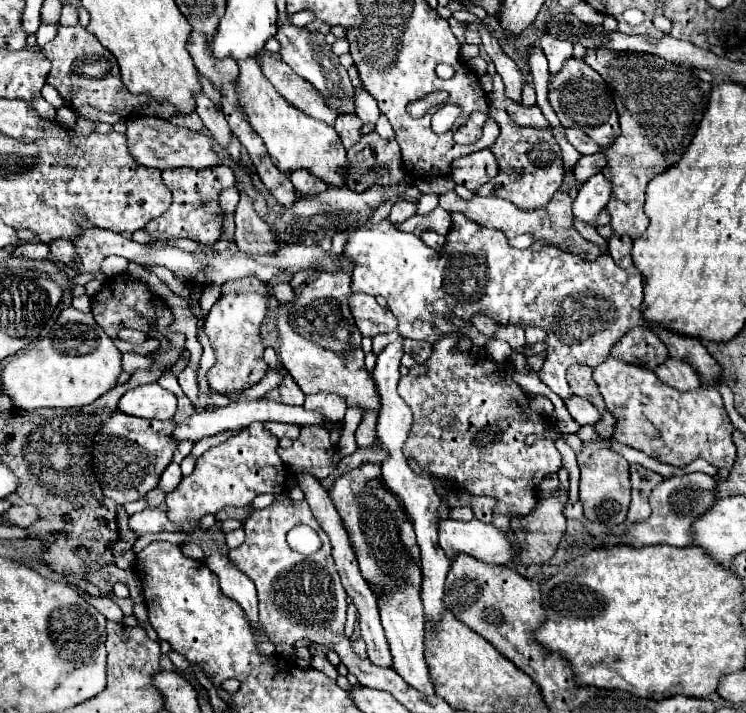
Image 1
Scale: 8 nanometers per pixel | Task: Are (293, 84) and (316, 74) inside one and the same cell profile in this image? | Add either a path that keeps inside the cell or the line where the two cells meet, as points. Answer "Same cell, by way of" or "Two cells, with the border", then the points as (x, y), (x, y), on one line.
Two cells, with the border (280, 58), (300, 77), (312, 83), (320, 91), (321, 96), (324, 96), (328, 107), (336, 109), (339, 114)

